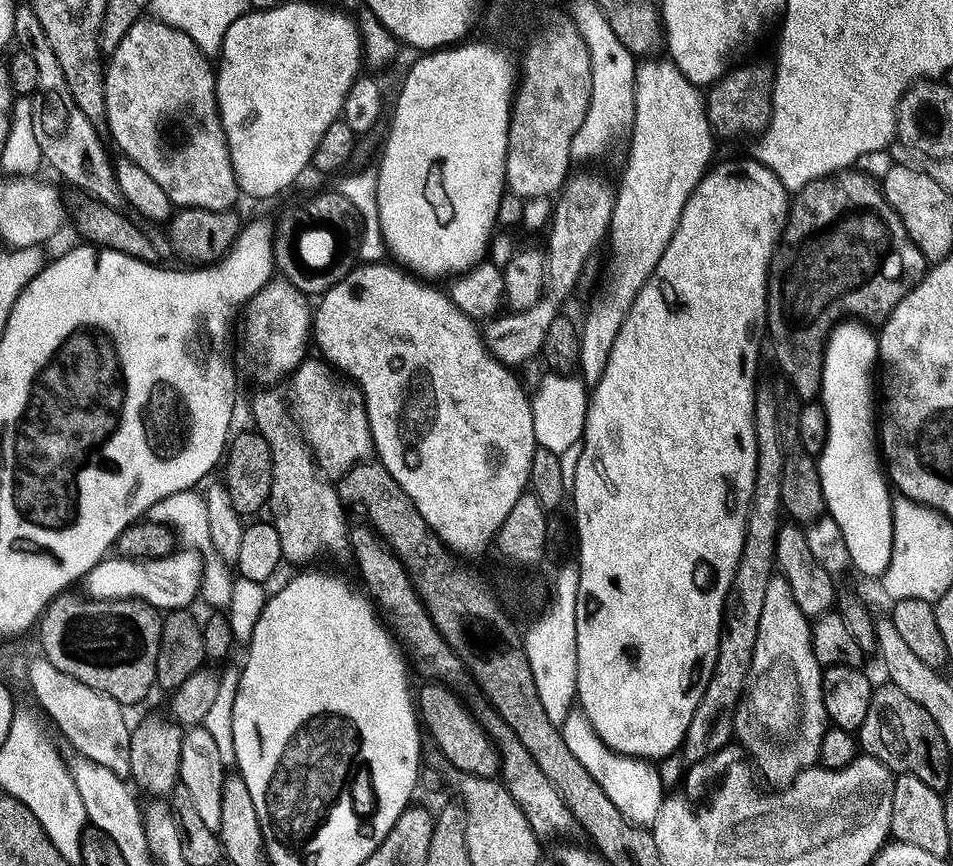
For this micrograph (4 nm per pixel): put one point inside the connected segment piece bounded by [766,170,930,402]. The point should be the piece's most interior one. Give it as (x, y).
(844, 253)

